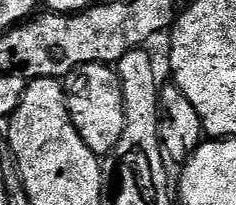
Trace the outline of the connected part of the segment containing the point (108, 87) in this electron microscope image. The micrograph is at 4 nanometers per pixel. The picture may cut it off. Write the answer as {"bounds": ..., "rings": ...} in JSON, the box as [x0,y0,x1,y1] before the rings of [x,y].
{"bounds":[65,63,125,158],"rings":[[[93,63],[77,66],[65,77],[67,89],[67,109],[77,126],[77,134],[93,150],[95,155],[103,158],[117,146],[121,130],[125,126],[123,113],[123,95],[119,85],[119,73],[110,63]]]}

